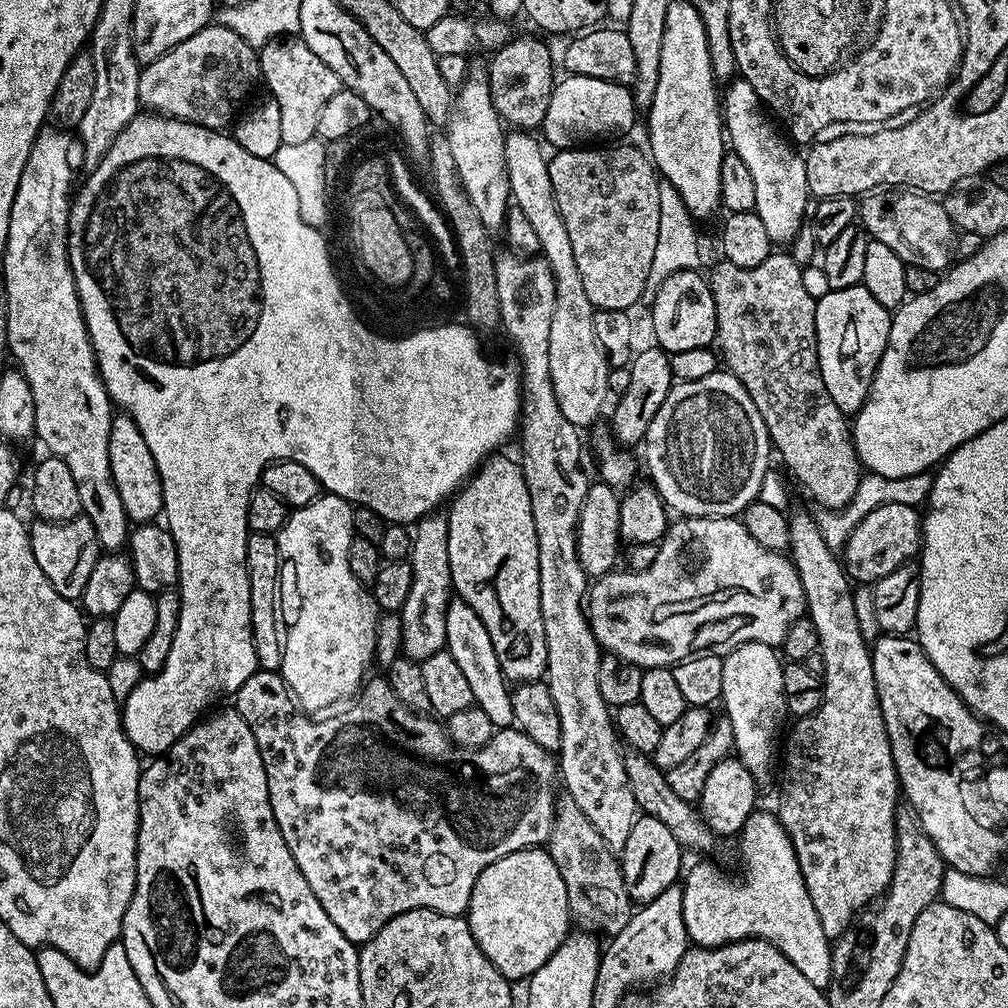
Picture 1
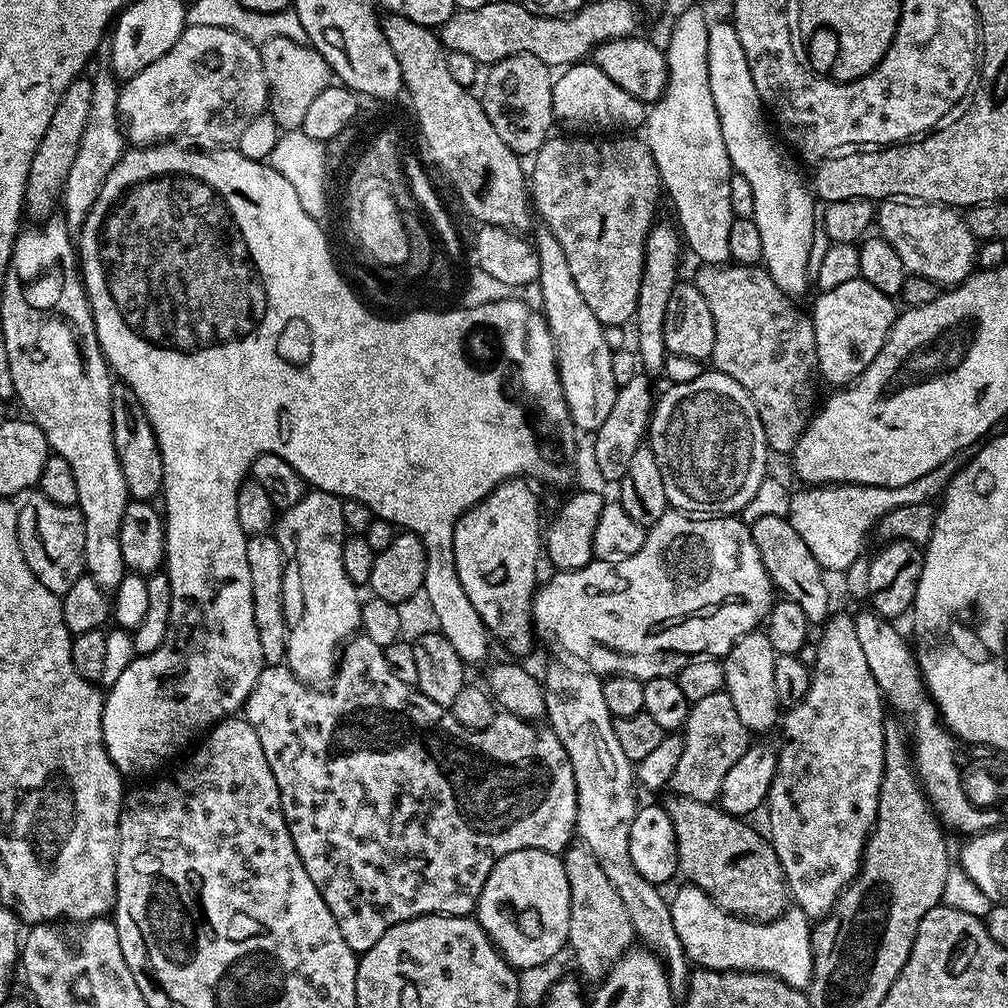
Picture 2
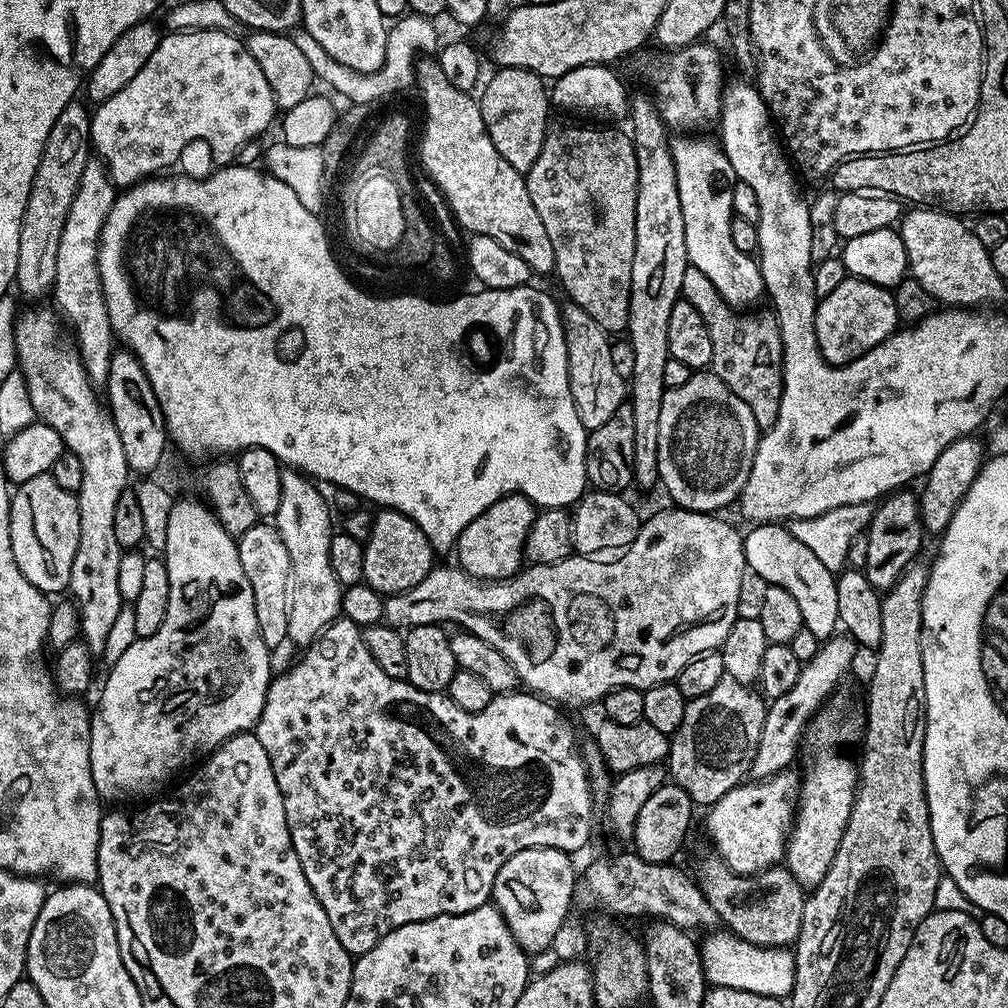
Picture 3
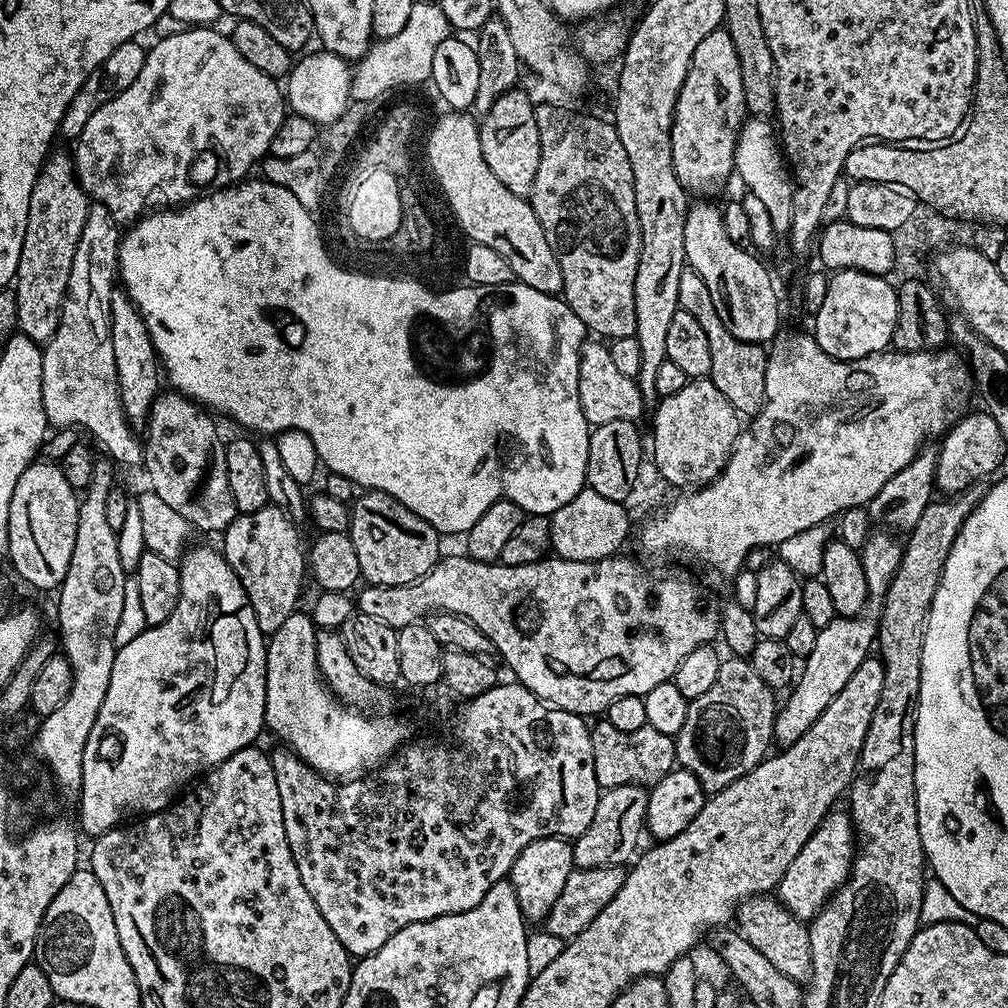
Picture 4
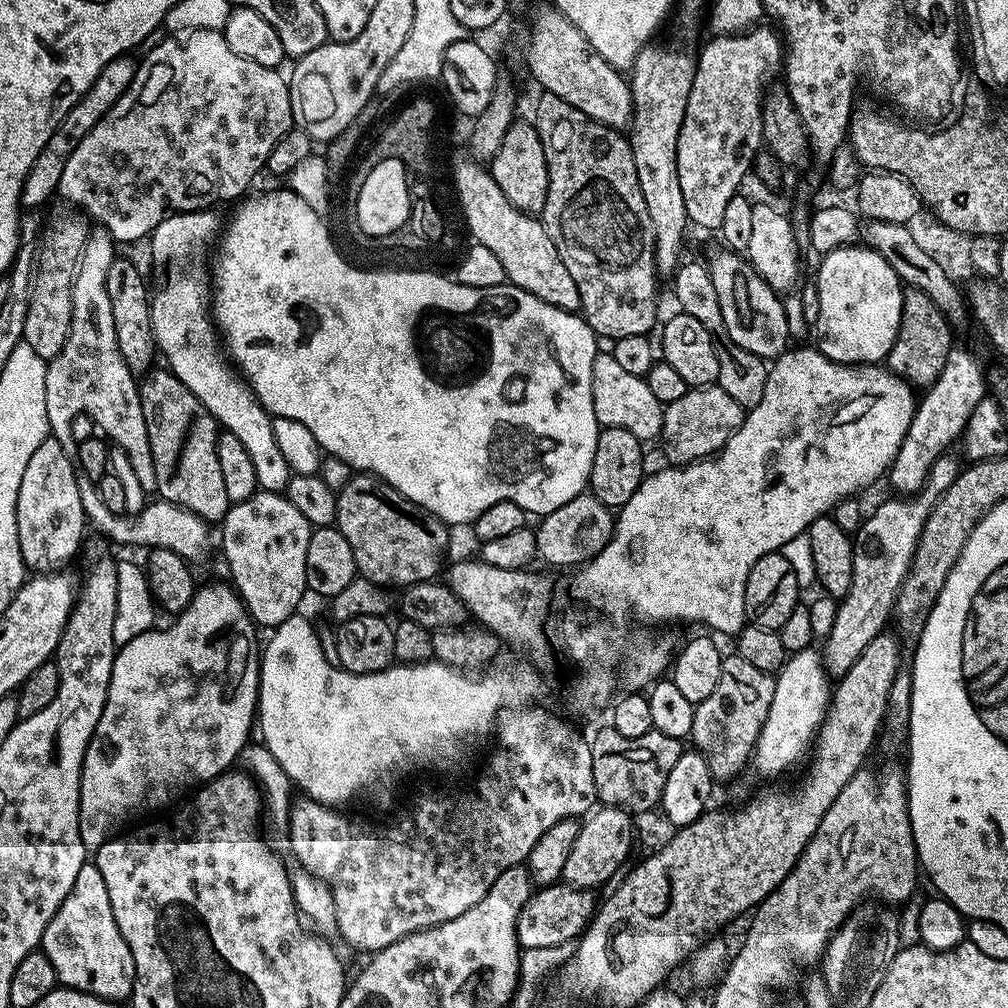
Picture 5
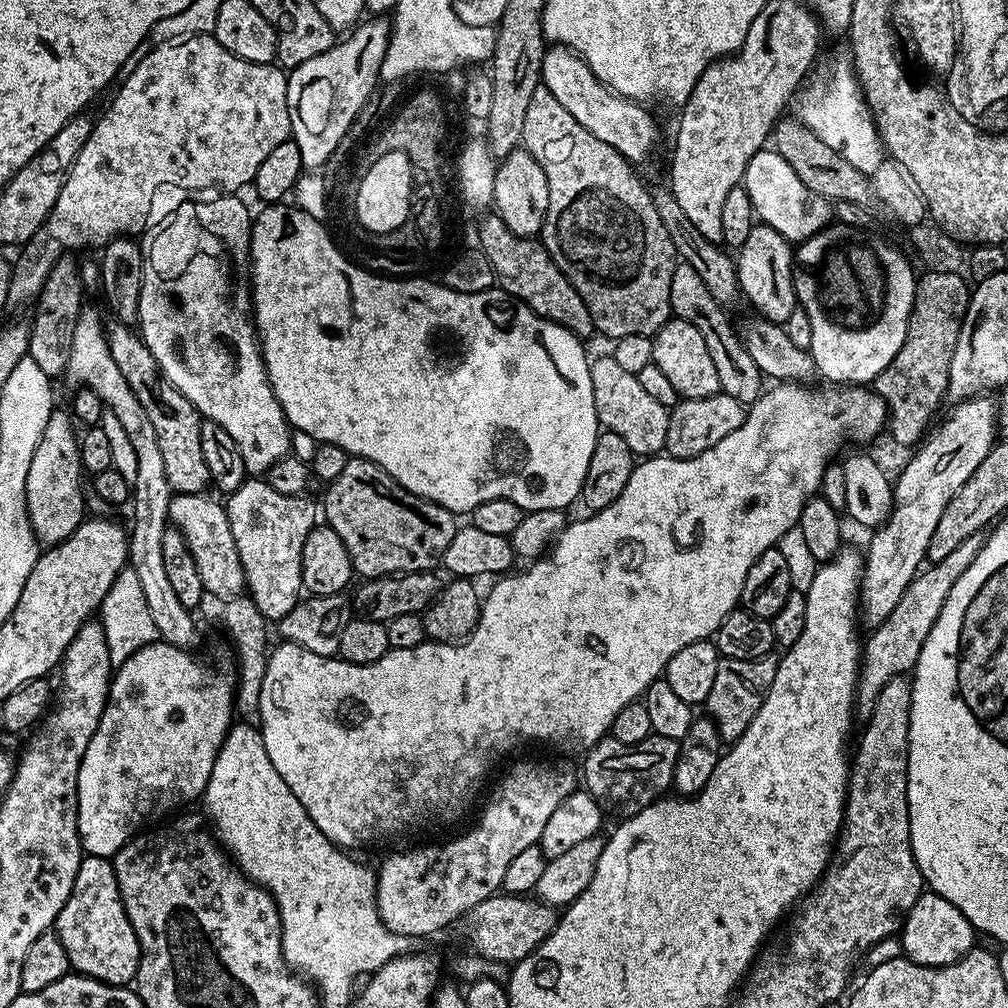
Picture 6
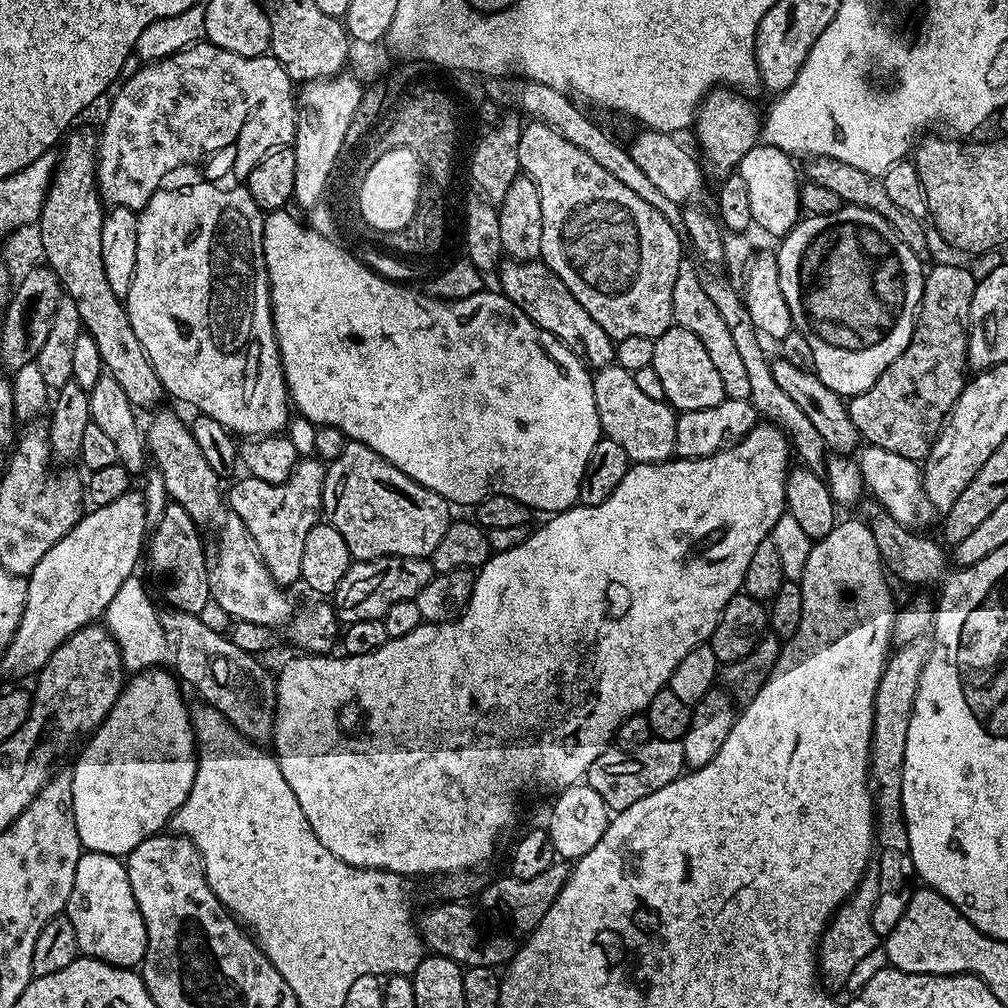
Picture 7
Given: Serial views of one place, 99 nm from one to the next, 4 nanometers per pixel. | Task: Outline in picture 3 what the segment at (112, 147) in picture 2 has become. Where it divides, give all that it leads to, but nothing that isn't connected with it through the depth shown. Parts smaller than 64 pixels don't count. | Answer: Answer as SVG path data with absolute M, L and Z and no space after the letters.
M89 159L86 170L82 170L82 180L78 182L78 194L74 194L74 202L70 202L66 226L62 226L62 242L58 242L58 270L50 293L51 299L56 299L55 307L63 323L67 327L69 324L76 335L74 347L80 354L89 380L96 386L107 385L110 358L114 351L110 314L106 310L106 298L102 294L98 274L98 241L106 214L110 214L110 206L114 206L117 195L118 189L108 176L107 168L99 159Z

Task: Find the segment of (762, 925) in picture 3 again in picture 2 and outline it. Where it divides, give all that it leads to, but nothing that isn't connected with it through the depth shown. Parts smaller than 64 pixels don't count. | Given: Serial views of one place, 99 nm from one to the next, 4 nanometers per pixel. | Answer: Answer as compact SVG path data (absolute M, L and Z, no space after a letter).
M668 794L662 800L674 826L676 862L679 875L696 884L722 910L745 920L777 920L789 907L790 893L782 862L771 840L760 836L741 817L732 816L715 803L698 802Z

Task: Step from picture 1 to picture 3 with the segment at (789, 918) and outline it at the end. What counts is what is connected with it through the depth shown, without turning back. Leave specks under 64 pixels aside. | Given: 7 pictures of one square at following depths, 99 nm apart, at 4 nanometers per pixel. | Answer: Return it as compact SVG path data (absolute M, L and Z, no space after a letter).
M712 930L700 944L700 964L711 987L746 990L750 994L788 998L796 977L796 954L788 948L763 948L727 930Z

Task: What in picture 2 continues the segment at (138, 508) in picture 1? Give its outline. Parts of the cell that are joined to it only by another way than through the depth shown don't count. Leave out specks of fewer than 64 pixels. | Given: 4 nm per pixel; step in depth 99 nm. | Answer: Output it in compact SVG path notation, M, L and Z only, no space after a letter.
M113 383L110 394L110 414L114 450L122 466L122 478L126 478L129 497L133 500L155 501L164 487L162 454L158 450L158 438L150 426L150 418L146 418L146 410L142 410L142 402L138 402L138 394L134 394L134 390L128 384Z

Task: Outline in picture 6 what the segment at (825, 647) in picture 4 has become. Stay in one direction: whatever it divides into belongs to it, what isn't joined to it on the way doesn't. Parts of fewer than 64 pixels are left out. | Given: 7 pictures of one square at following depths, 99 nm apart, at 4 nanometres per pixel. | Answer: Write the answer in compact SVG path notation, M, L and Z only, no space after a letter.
M991 395L971 396L953 408L956 409L945 418L944 425L913 451L917 452L912 461L901 470L900 477L895 478L892 512L888 520L871 533L872 541L864 556L864 573L858 576L858 616L863 623L864 620L868 623L869 629L877 628L890 618L890 610L898 606L902 594L906 594L906 586L910 586L925 563L930 537L934 535L934 526L938 526L938 518L942 518L942 510L946 510L950 498L970 482L970 474L978 470L982 458L986 458L992 445L997 443L998 409Z

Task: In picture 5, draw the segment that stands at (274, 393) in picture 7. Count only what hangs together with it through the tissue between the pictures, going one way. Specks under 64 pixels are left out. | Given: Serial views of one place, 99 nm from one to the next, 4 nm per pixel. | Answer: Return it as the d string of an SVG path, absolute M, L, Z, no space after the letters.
M216 210L169 214L152 232L152 264L156 268L165 267L160 285L157 288L155 285L150 296L156 347L159 355L168 359L166 364L171 372L210 410L217 425L246 446L260 488L283 493L294 474L288 469L286 458L282 458L282 450L278 450L278 429L272 425L273 417L257 402L244 377L222 351L222 340L210 311L210 268L204 263L207 260L209 263L210 249L221 232L222 220L220 224Z

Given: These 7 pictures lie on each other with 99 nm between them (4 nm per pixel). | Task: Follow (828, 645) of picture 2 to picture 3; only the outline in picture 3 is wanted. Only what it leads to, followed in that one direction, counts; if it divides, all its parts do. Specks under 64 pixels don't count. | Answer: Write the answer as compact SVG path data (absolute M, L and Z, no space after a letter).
M825 703L824 707L813 716L802 739L802 760L804 756L804 772L800 781L800 799L796 802L796 815L792 821L792 830L788 837L786 849L786 867L792 873L800 887L805 890L816 888L826 878L830 866L834 862L834 854L842 842L842 834L846 830L846 822L850 822L850 810L856 801L856 786L860 783L858 764L844 753L844 748L851 744L859 745L864 735L864 717L859 711L848 712L844 704Z

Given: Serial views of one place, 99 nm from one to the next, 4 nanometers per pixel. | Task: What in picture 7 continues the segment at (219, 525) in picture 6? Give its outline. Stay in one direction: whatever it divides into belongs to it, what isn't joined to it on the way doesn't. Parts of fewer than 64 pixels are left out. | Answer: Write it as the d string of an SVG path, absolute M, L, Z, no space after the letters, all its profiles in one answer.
M232 513L225 518L220 534L220 550L209 563L208 581L212 600L235 621L254 622L271 628L287 625L295 615L296 605L262 562L242 520Z

